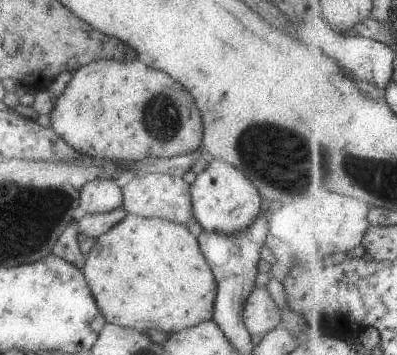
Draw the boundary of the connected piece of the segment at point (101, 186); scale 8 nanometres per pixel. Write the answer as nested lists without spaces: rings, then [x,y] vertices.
[[[114,180],[86,182],[79,193],[80,214],[103,214],[122,205],[121,188]]]

